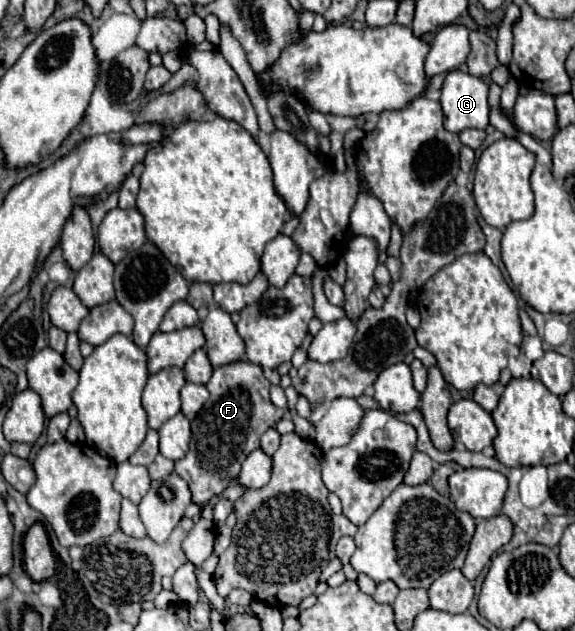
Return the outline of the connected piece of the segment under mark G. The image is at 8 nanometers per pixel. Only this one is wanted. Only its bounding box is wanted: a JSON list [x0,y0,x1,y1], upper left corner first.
[441,70,489,132]

